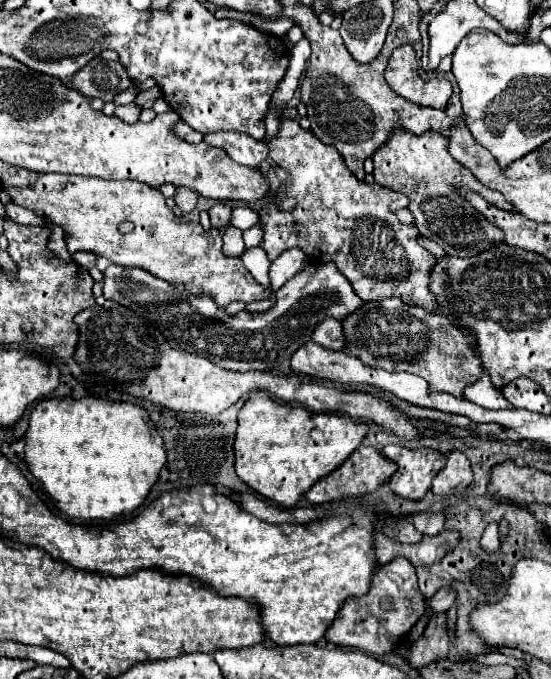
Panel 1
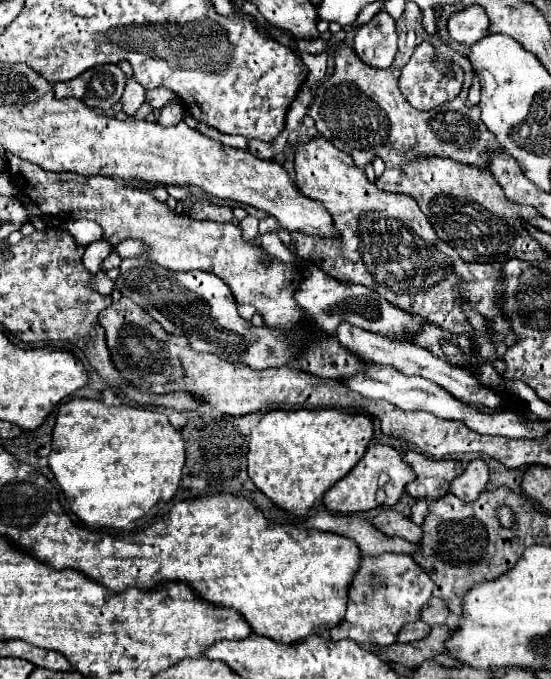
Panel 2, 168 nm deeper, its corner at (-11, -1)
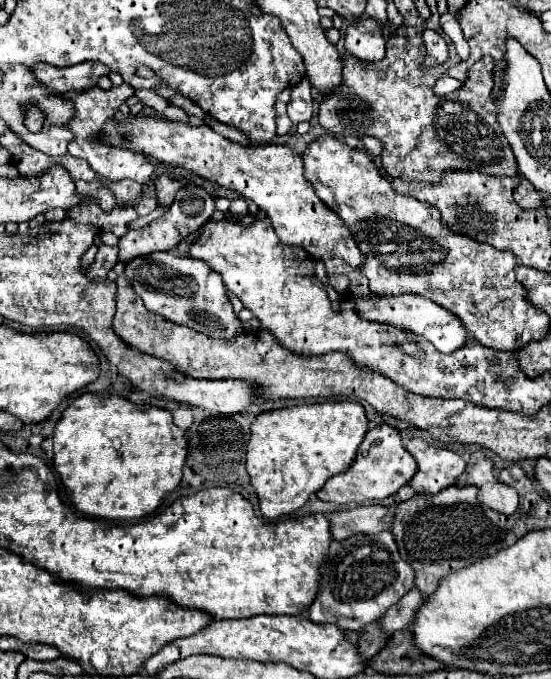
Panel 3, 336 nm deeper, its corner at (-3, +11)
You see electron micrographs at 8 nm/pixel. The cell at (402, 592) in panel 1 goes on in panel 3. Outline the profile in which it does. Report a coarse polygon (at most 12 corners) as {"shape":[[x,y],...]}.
{"shape":[[391,532],[333,540],[315,624],[361,630],[413,588]]}

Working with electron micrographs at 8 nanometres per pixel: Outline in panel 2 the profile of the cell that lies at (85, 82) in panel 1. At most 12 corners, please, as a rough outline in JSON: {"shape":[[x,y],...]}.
{"shape":[[101,64],[55,84],[55,96],[79,98],[101,112],[121,100],[127,74]]}

